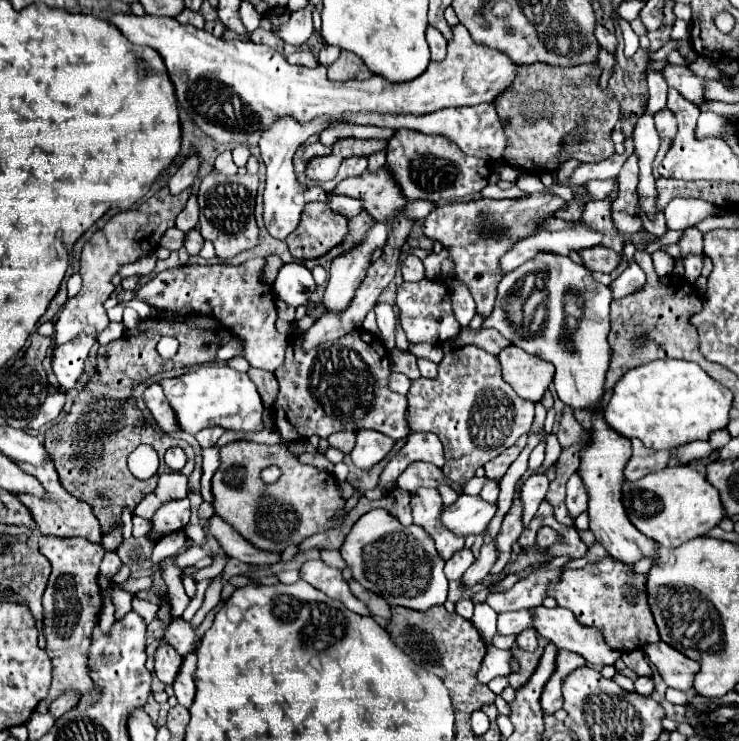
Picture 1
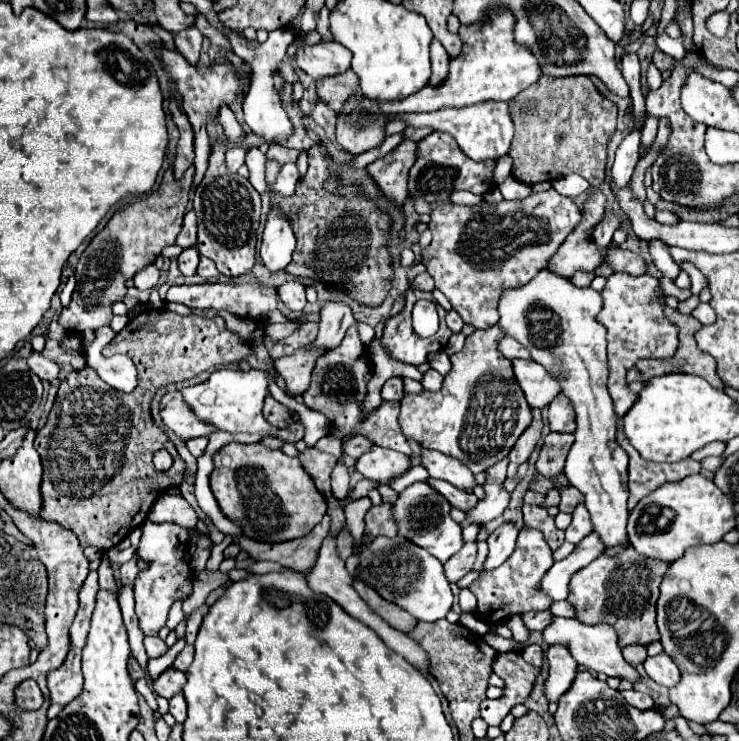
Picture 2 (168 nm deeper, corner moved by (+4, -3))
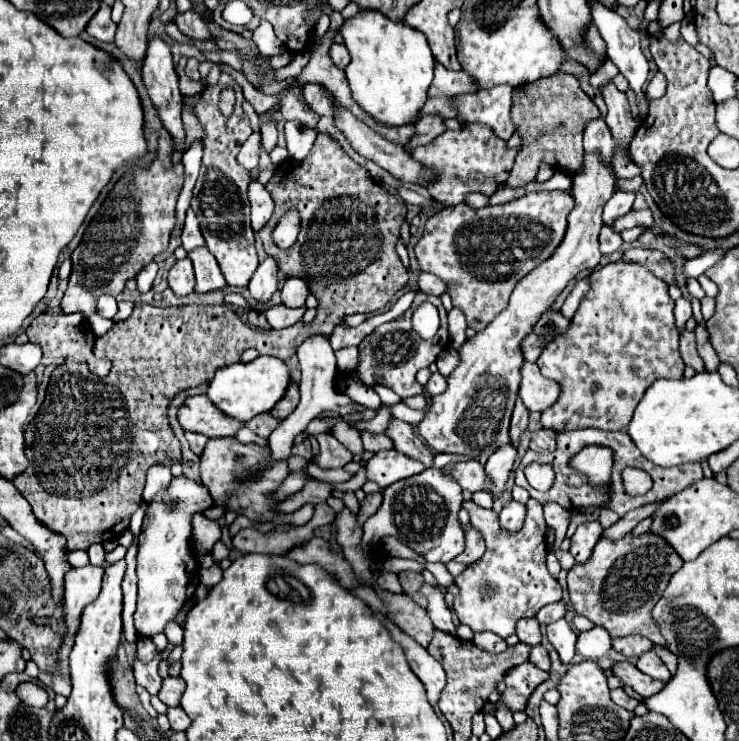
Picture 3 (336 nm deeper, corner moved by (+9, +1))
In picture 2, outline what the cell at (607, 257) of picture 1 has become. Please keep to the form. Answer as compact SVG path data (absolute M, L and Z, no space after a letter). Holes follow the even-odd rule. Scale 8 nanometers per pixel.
M609 246L607 248L605 262L609 264L609 268L613 272L627 272L627 274L633 274L633 276L645 274L645 262L637 254L629 252L629 250L623 250L619 246Z

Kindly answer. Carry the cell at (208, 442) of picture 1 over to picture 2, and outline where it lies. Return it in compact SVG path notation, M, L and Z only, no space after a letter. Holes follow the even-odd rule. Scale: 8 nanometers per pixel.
M207 436L191 438L191 440L187 440L187 448L189 448L189 452L197 458L197 456L201 456L201 454L203 454L203 450L205 450L207 442L209 442L209 438L207 438Z

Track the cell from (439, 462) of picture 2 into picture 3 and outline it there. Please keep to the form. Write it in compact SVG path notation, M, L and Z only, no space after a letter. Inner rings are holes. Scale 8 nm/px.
M464 460L458 464L448 464L446 470L454 474L454 478L458 480L458 484L468 490L468 492L480 492L480 490L490 490L492 480L488 478L484 466L476 460Z

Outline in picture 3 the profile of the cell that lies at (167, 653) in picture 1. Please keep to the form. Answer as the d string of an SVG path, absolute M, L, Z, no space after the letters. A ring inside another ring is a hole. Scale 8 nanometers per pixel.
M164 678L164 684L162 684L162 690L158 694L158 698L168 706L168 708L174 708L174 706L180 706L180 698L184 694L184 680L182 678Z

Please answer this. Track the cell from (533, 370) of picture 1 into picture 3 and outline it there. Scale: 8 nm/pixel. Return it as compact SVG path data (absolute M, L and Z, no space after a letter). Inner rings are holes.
M524 362L520 398L530 412L544 412L560 398L560 384L544 378L536 364Z

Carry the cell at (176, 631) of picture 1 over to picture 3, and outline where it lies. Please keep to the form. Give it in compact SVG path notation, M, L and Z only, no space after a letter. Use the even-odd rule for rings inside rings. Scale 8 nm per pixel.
M138 638L136 646L138 646L136 654L138 654L138 658L140 658L144 664L154 658L154 644L152 644L150 638Z

